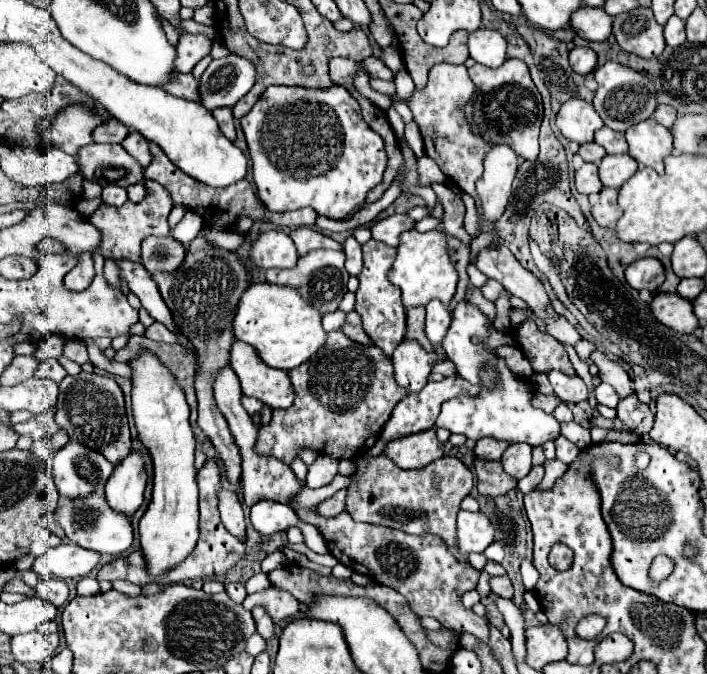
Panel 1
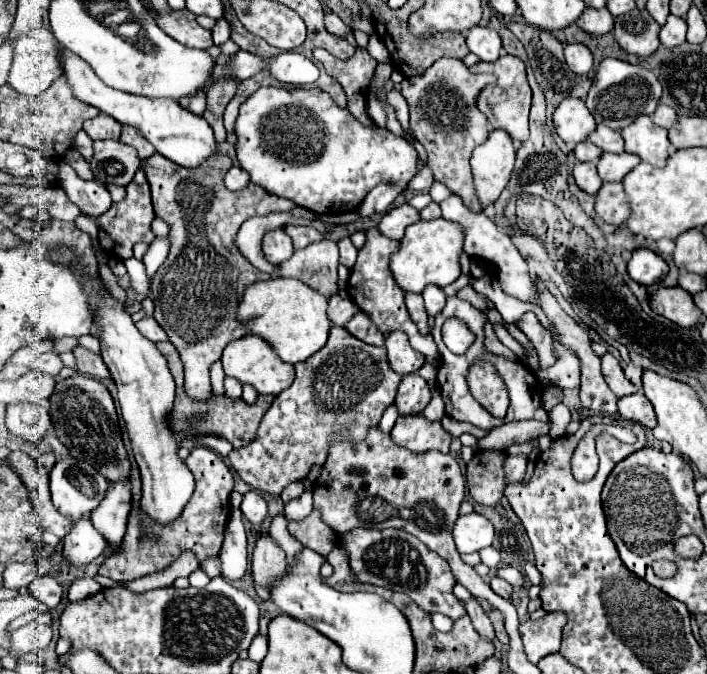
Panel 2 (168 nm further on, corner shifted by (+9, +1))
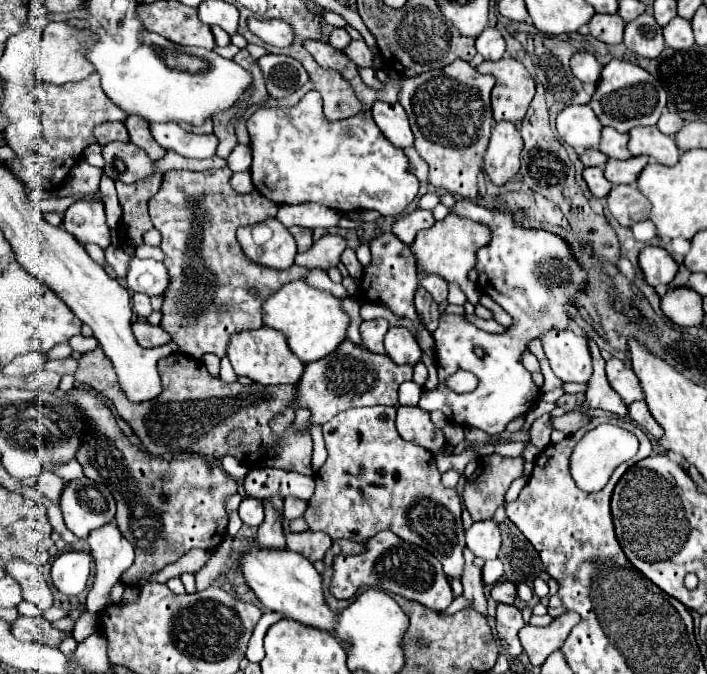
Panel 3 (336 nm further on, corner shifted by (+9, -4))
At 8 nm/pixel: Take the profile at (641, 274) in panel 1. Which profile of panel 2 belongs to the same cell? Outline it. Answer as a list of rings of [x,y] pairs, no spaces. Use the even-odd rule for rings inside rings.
[[[639,248],[631,256],[631,260],[627,264],[627,272],[637,284],[651,286],[651,284],[657,284],[661,280],[661,276],[665,276],[669,272],[669,266],[653,250]]]

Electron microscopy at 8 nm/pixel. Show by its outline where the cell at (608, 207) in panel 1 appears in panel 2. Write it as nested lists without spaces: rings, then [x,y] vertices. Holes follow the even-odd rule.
[[[617,182],[603,184],[601,190],[595,194],[595,212],[607,224],[621,226],[631,212],[627,196],[623,194],[623,186]]]

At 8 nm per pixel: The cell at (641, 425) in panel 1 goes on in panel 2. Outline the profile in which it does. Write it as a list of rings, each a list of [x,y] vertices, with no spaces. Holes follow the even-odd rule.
[[[637,392],[637,394],[631,394],[631,396],[623,396],[623,398],[619,398],[617,406],[619,406],[621,418],[637,422],[645,428],[655,426],[655,412],[653,412],[653,406],[647,402],[645,394]]]

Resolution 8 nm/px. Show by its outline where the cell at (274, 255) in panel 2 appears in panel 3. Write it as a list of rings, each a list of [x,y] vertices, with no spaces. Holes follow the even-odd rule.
[[[275,217],[265,219],[263,225],[267,225],[273,231],[273,237],[263,245],[257,245],[251,237],[251,231],[255,225],[245,225],[245,227],[237,229],[237,239],[239,239],[245,255],[261,267],[289,269],[293,265],[295,255],[297,255],[293,235]]]

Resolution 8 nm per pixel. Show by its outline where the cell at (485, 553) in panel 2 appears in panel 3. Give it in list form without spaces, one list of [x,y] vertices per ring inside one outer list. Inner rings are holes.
[[[499,559],[485,563],[485,567],[483,567],[483,583],[485,585],[495,585],[501,575],[503,575],[503,563]]]

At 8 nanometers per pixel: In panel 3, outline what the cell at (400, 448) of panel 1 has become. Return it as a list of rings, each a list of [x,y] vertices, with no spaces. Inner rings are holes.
[[[399,407],[397,409],[397,431],[403,439],[425,447],[427,451],[435,453],[445,445],[445,435],[437,429],[429,413],[419,407]]]

